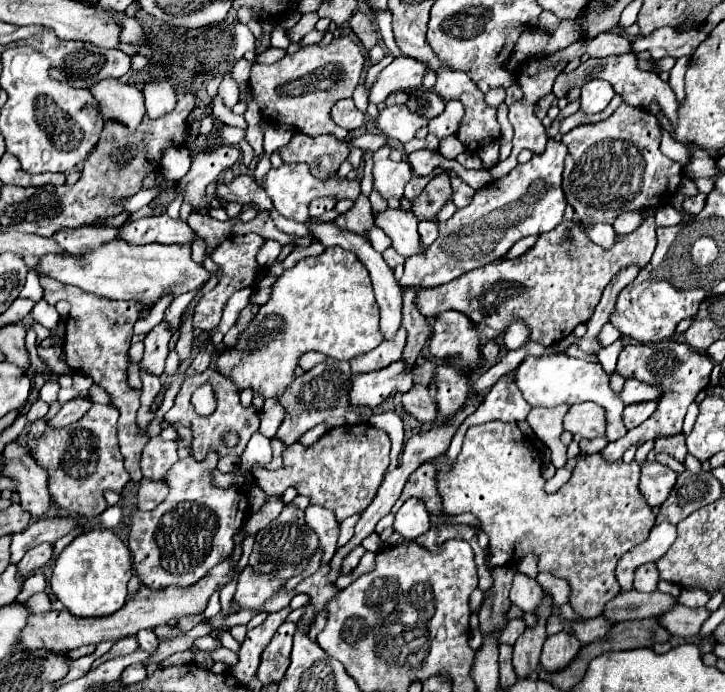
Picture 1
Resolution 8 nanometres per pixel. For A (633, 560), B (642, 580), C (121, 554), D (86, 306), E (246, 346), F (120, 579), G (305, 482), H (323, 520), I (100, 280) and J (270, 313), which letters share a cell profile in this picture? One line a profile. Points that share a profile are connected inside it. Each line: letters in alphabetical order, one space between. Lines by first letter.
A
B
C F
D
E J
G
H
I

